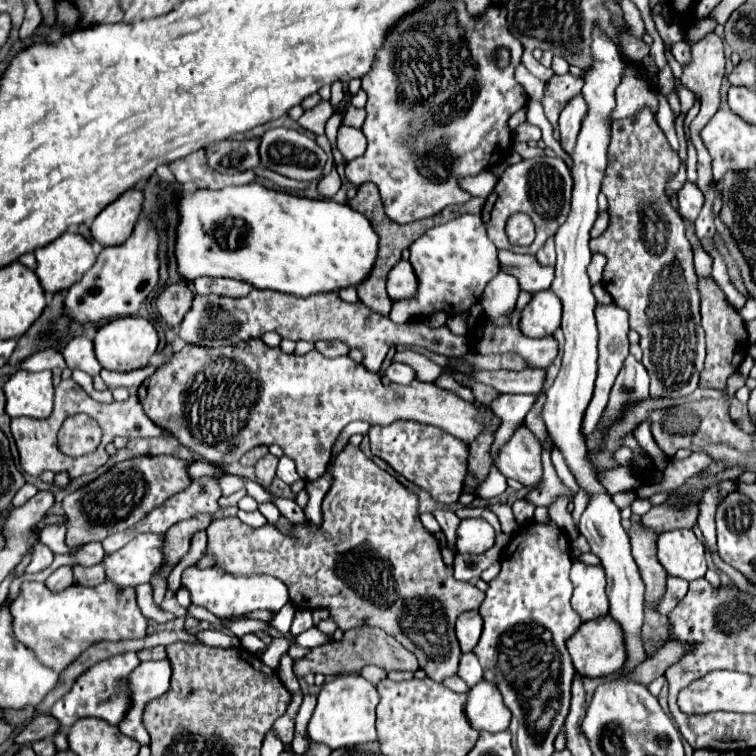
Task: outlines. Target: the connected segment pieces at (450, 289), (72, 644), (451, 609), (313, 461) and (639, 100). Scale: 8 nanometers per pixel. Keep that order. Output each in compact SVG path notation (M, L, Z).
M464 214L448 224L430 228L410 246L410 264L418 278L418 292L410 300L392 304L390 320L396 324L424 320L432 312L446 312L448 316L462 314L476 304L486 284L500 272L498 250L488 240L480 216Z
M110 580L98 586L74 584L62 592L50 592L42 582L24 582L20 596L10 604L16 638L32 648L42 664L62 672L94 640L130 640L146 634L146 618L138 610L134 588L120 588Z
M350 442L334 456L332 464L330 464L330 474L332 474L332 484L330 484L330 490L328 494L324 496L324 502L322 502L322 512L324 512L324 520L322 520L322 526L320 528L302 528L302 526L296 526L296 536L282 536L280 530L272 524L264 524L262 528L250 528L246 526L244 522L240 522L240 518L236 516L226 516L226 518L220 518L220 520L214 520L210 526L208 526L208 552L212 552L216 556L216 566L224 568L226 572L232 572L232 574L248 574L248 576L256 576L256 574L270 574L270 576L276 576L280 578L286 586L288 586L288 592L290 592L290 598L294 598L294 604L296 608L306 608L306 610L316 610L316 608L326 608L330 612L330 616L336 620L338 628L342 628L344 632L346 630L352 630L356 626L362 626L362 624L368 624L368 626L378 626L382 628L386 634L390 636L396 636L396 640L400 640L400 644L404 644L404 648L408 648L416 658L418 658L418 664L420 668L426 672L428 678L436 680L436 682L442 682L444 678L448 676L454 676L458 672L458 662L460 662L460 644L458 644L458 638L454 634L454 622L456 618L466 612L466 610L474 610L482 604L484 600L484 592L480 592L474 584L470 582L458 582L454 580L452 576L452 570L444 566L442 562L442 556L440 556L440 550L438 550L438 542L436 538L424 530L420 518L418 518L418 498L406 490L396 478L392 478L388 472L384 472L382 468L378 468L368 456L364 456L364 452L358 448L358 446L352 446Z
M248 340L248 342L240 342L240 344L234 344L234 346L224 346L224 348L196 348L192 344L186 344L180 352L176 352L172 356L172 360L164 366L160 366L148 380L144 380L138 388L138 398L140 398L140 404L144 408L144 414L160 428L164 428L170 436L174 436L182 446L190 448L192 452L196 452L198 456L202 456L206 462L210 464L216 464L216 466L226 466L226 464L232 464L232 462L238 462L242 458L242 454L246 454L248 450L252 450L254 446L260 446L260 444L278 444L286 456L290 456L294 462L296 462L296 468L298 468L298 474L302 476L302 480L316 480L320 478L324 472L326 472L326 466L330 462L330 456L332 456L332 446L338 438L338 434L342 432L344 426L348 426L350 422L354 420L364 420L368 424L380 424L380 426L386 426L386 424L392 424L396 420L416 420L416 422L422 422L422 424L432 424L432 426L438 426L442 430L446 430L448 434L460 438L462 442L470 444L478 434L480 434L480 428L492 428L496 430L500 426L500 418L490 412L490 410L480 410L476 408L472 402L466 402L462 400L460 396L448 392L448 390L442 390L430 382L412 382L408 386L402 386L402 384L388 384L384 386L380 382L380 376L376 372L368 372L362 364L354 362L352 358L348 356L338 356L338 358L326 358L322 356L318 350L312 350L304 356L296 356L296 354L284 354L280 348L268 348L262 340Z
M628 60L628 68L624 70L620 84L616 86L614 96L616 108L610 114L610 122L634 116L644 108L652 110L654 114L658 112L658 96L648 84L648 80L644 80L640 66L632 60Z

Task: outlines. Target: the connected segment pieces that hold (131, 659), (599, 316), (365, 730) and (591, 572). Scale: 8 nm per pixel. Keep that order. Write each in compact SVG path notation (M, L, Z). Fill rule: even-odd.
M126 652L114 658L108 658L100 664L94 664L92 668L88 668L88 672L80 674L80 678L74 682L74 686L70 688L70 692L66 696L62 696L54 706L52 706L52 716L60 722L60 728L66 732L76 720L86 718L86 716L94 716L94 718L102 718L110 724L118 724L122 720L122 716L126 714L128 706L130 706L130 690L128 690L128 674L140 664L138 656L134 652Z
M598 304L596 306L596 324L598 329L598 352L600 352L600 358L598 358L598 370L597 378L594 387L594 396L584 412L584 420L588 420L588 426L582 426L582 436L588 436L592 434L592 430L596 428L606 404L608 404L608 394L610 394L610 388L616 380L616 374L620 372L622 368L622 362L624 362L624 356L628 356L628 312L624 312L624 308L616 306L616 304Z
M340 674L334 680L326 682L318 694L318 704L314 708L312 720L308 724L308 734L314 742L326 744L332 750L340 746L356 746L362 742L376 740L374 728L374 710L380 696L372 682L362 678L360 674Z
M574 562L570 570L570 580L574 584L572 608L580 614L582 622L596 620L608 614L606 580L602 566L586 566Z

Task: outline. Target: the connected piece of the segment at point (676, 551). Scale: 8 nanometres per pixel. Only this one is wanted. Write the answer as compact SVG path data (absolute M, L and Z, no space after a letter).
M672 530L658 536L656 558L664 564L668 576L698 580L706 574L706 548L692 530Z

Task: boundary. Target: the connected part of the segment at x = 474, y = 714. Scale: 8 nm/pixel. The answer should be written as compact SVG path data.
M480 680L468 692L466 716L476 730L502 732L510 724L510 710L506 708L496 684Z

